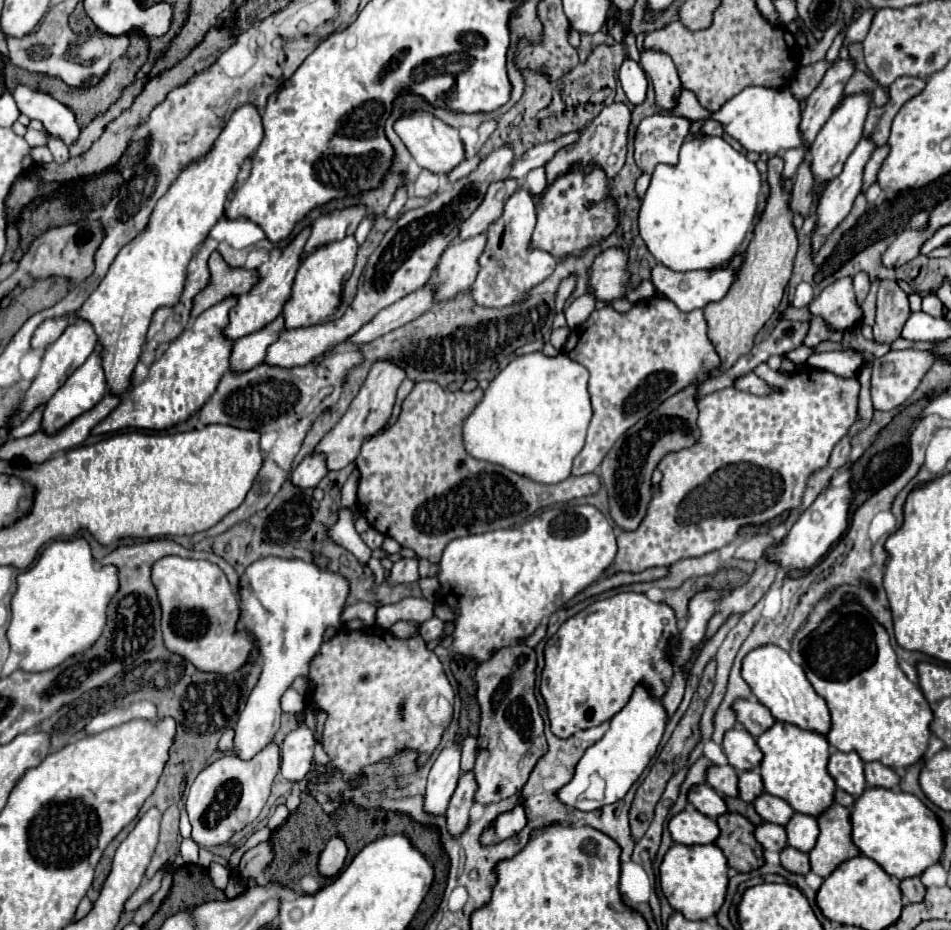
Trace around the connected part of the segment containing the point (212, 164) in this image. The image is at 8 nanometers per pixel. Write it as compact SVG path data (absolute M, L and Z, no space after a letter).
M242 105L234 111L214 149L204 161L188 165L168 193L156 203L148 227L132 239L114 259L110 271L84 305L68 315L46 319L32 335L32 349L44 351L54 343L74 319L88 321L102 345L102 369L110 395L124 395L132 385L132 373L140 359L148 327L160 307L174 307L180 301L186 283L186 267L194 249L208 237L210 229L224 215L228 193L236 183L240 165L254 155L262 141L262 119L254 105Z

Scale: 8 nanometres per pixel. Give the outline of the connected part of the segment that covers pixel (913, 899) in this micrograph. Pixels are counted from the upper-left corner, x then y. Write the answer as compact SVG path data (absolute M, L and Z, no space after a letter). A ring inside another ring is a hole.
M918 877L912 879L904 879L900 883L902 895L904 895L904 903L922 903L924 895L926 895L926 887L922 885L922 881Z

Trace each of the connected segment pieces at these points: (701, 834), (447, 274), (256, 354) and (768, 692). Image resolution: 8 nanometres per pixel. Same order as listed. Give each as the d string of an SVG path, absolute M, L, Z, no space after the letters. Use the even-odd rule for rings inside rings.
M682 811L674 815L668 829L674 843L682 845L708 845L716 841L716 835L720 835L716 821L700 811Z
M480 233L466 241L452 243L440 263L436 265L436 275L428 279L430 287L436 287L436 303L444 303L464 293L476 279L478 257L486 245L486 235Z
M278 317L264 329L250 333L232 345L230 353L230 371L250 371L264 361L266 347L278 339L278 333L284 329L284 319Z
M764 645L750 651L742 663L742 677L750 685L758 701L770 709L776 721L790 723L806 731L816 731L820 735L828 735L828 731L832 729L828 705L820 695L816 695L814 687L808 683L804 669L796 665L784 649L776 645Z

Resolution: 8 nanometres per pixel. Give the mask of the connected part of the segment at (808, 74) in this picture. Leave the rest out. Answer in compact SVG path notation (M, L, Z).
M818 61L818 63L812 63L812 65L806 65L806 67L800 67L794 83L790 85L790 91L792 95L796 95L798 101L804 101L810 97L810 93L820 85L820 81L824 79L826 71L830 67L834 67L836 61Z

